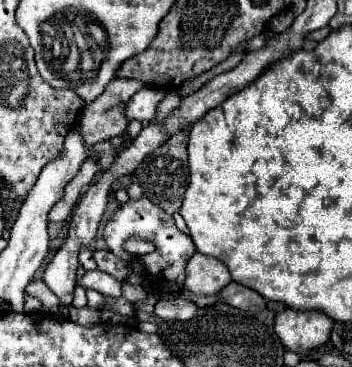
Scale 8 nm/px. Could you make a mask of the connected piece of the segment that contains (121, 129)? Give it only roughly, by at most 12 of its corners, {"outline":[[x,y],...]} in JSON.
{"outline":[[138,79],[110,81],[82,113],[88,147],[124,135]]}

